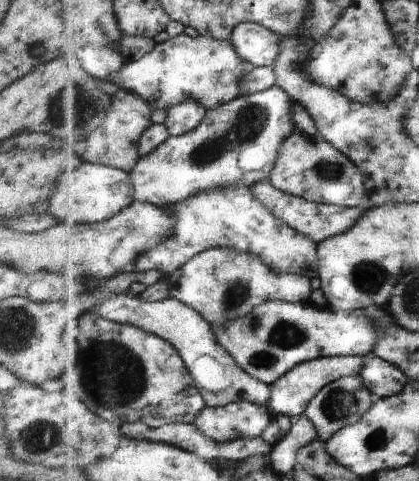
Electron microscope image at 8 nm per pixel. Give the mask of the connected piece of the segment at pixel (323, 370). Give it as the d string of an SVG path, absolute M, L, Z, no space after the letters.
M338 356L321 357L312 361L306 361L296 368L291 369L281 380L272 385L273 397L269 401L269 409L276 417L288 415L292 419L303 416L310 402L330 383L342 379L342 377L360 377L366 367L368 356Z

